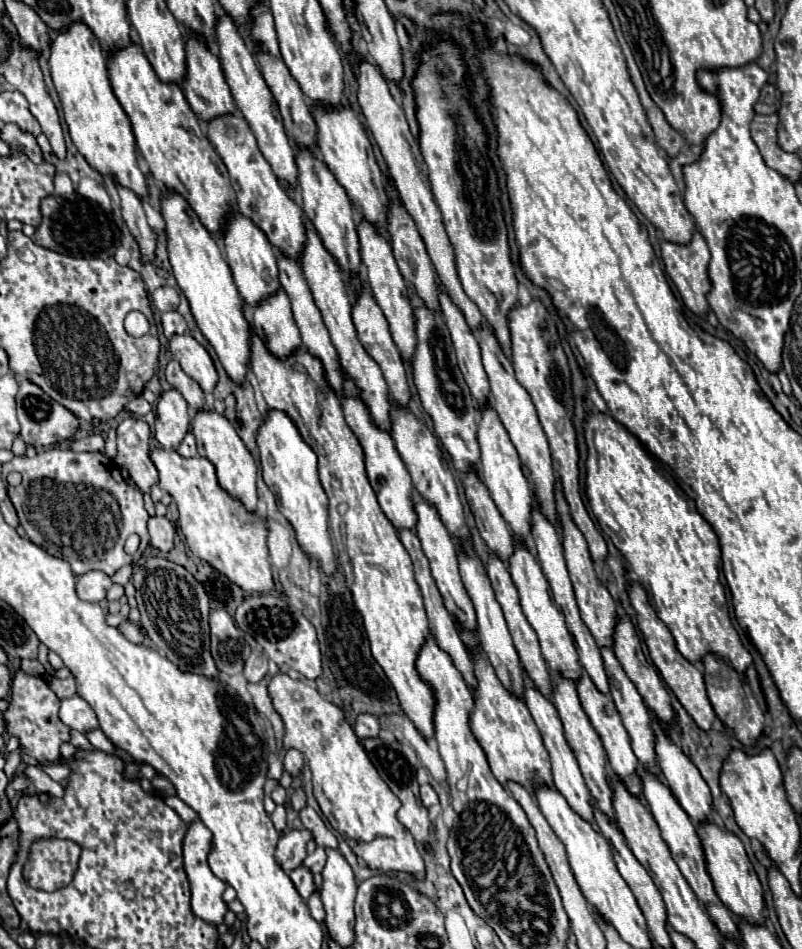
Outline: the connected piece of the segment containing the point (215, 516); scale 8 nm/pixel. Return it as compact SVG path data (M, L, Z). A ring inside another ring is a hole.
M162 447L152 449L150 459L160 473L160 489L170 493L178 505L178 527L182 529L190 551L246 593L268 593L274 589L266 547L268 529L262 525L258 513L248 513L242 503L220 489L214 465L204 457L182 457L174 449L166 451Z

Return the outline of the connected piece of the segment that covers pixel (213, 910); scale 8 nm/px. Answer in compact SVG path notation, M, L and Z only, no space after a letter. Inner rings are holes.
M194 821L194 823L190 823L186 839L184 839L184 867L186 867L186 875L190 879L190 887L192 887L192 903L190 903L192 913L206 923L220 925L220 923L224 923L224 917L228 913L228 905L222 899L226 883L220 881L210 871L208 855L210 855L210 829L202 821Z

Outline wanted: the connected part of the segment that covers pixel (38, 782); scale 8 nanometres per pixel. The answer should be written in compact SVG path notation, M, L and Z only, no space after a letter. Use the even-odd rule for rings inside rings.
M26 765L24 767L24 775L30 779L30 783L36 787L36 791L40 793L48 793L48 795L56 795L56 797L62 797L64 795L64 787L56 781L52 781L42 767L38 765Z

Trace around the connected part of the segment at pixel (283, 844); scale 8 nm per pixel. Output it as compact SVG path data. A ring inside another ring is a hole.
M308 829L302 831L288 831L280 835L278 847L276 847L276 859L278 865L288 873L294 867L300 867L306 855L306 841L312 837Z

